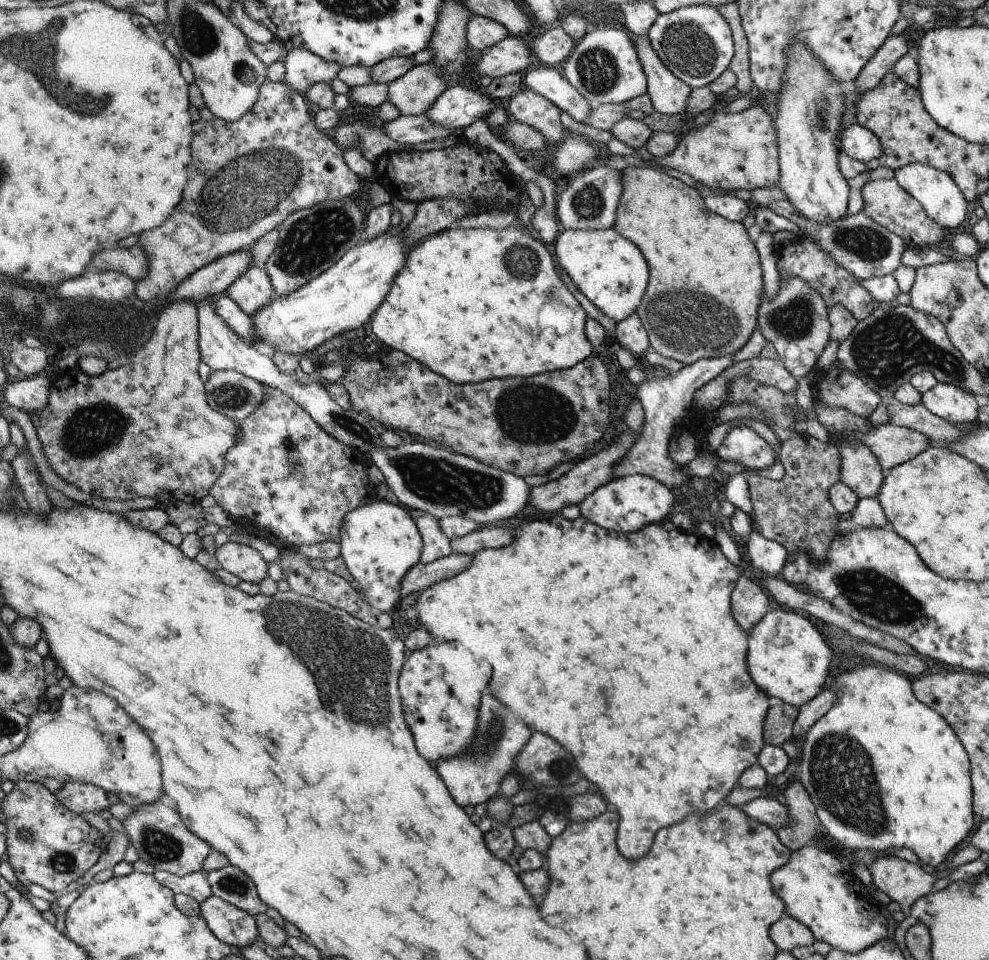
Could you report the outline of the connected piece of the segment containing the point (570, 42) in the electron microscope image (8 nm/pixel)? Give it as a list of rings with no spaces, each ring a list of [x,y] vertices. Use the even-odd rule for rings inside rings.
[[[559,23],[536,37],[530,43],[530,48],[541,64],[556,66],[570,56],[577,43]]]

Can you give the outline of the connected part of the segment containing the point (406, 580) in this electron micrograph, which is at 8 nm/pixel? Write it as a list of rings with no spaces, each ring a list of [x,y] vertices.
[[[452,553],[431,563],[416,563],[402,578],[400,583],[401,600],[436,583],[456,576],[469,567],[474,555],[459,555]]]

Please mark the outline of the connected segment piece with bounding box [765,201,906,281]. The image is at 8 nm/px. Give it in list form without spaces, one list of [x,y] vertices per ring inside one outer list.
[[[775,201],[765,207],[794,222],[808,240],[813,241],[816,246],[829,254],[836,264],[851,272],[860,281],[892,275],[902,264],[902,253],[906,250],[902,237],[875,223],[862,211],[829,223],[819,223],[806,218],[790,201]]]

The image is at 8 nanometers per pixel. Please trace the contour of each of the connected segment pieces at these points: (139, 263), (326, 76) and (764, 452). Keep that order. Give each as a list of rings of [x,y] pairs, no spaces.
[[[134,245],[130,248],[108,248],[94,254],[91,267],[100,271],[116,271],[127,274],[133,281],[143,279],[149,271],[149,259],[145,250]]]
[[[291,48],[285,58],[285,77],[283,81],[295,91],[307,94],[309,88],[318,83],[330,83],[337,78],[339,66],[327,63],[322,57],[309,50]]]
[[[747,427],[734,428],[716,452],[724,461],[743,465],[752,472],[769,468],[778,459],[782,461],[781,450],[777,451],[767,440]]]

